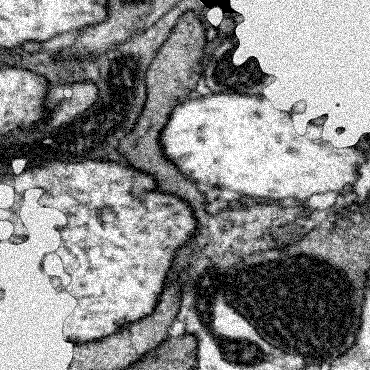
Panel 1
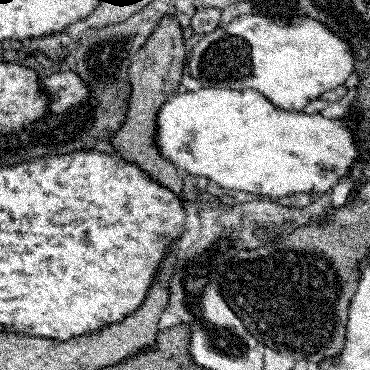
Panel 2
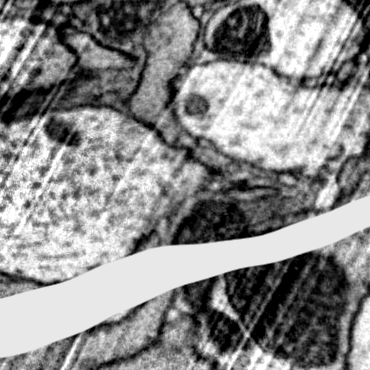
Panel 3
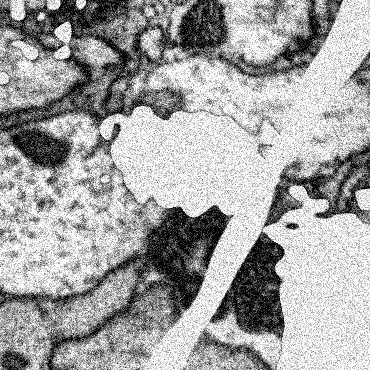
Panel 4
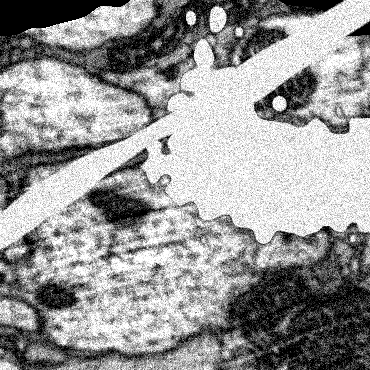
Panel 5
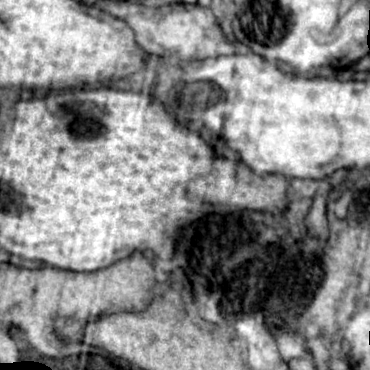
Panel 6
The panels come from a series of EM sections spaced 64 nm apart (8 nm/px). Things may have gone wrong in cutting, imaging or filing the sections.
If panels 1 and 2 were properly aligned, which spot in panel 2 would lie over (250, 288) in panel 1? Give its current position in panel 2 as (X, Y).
(232, 282)

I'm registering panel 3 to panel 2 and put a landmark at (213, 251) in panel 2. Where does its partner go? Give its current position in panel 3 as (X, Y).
(203, 216)

